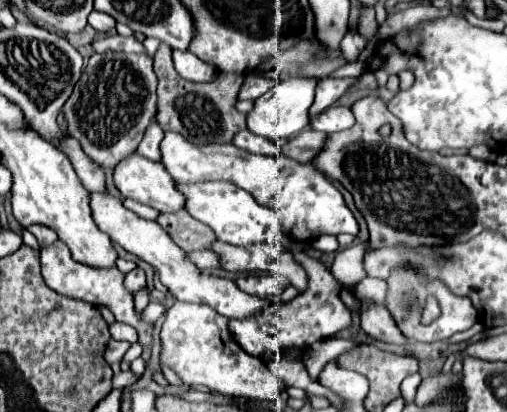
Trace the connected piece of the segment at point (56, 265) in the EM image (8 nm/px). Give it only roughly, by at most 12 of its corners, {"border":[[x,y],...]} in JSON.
{"border":[[62,241],[40,251],[42,275],[56,293],[106,305],[116,321],[136,327],[150,359],[152,325],[140,321],[118,269],[92,269]]}

